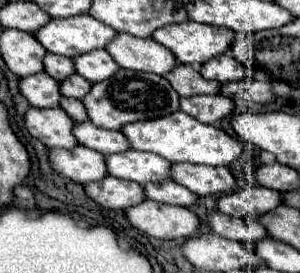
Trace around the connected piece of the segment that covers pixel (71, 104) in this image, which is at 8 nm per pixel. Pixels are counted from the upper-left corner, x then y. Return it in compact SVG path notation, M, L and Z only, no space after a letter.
M61 97L59 99L59 107L73 119L73 121L85 121L85 107L79 99L71 99L71 97Z

